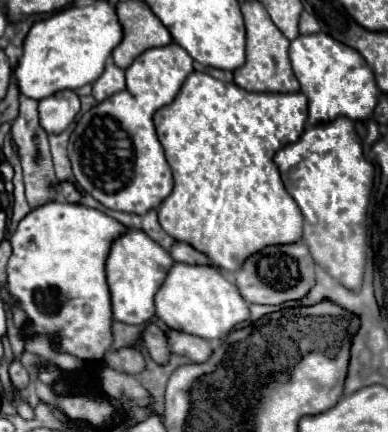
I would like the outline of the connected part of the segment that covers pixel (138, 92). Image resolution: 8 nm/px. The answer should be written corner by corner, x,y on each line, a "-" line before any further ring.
176,42
150,48
126,68
126,90
130,94
106,98
78,120
68,152
74,178
86,194
110,210
146,214
172,192
172,172
158,142
152,114
174,100
192,70
192,56

